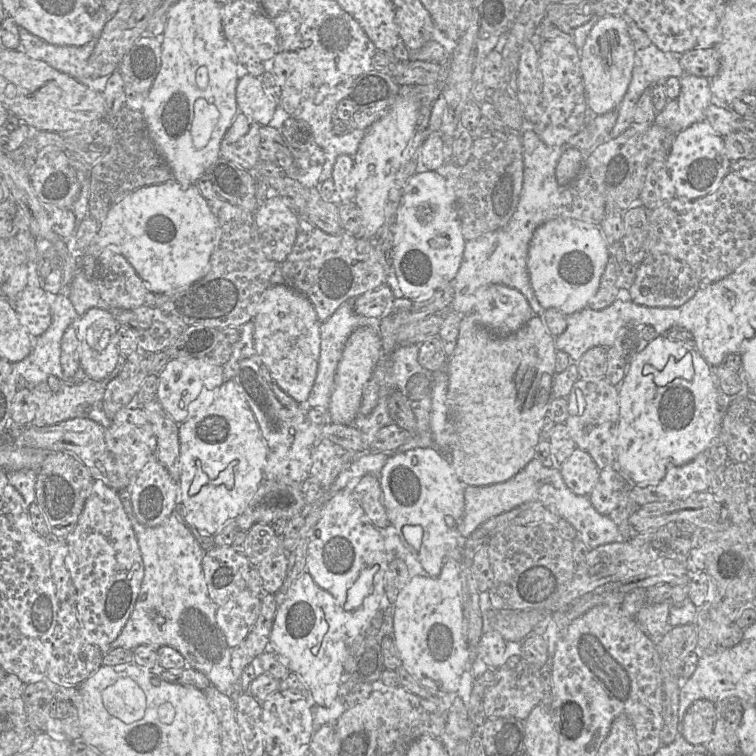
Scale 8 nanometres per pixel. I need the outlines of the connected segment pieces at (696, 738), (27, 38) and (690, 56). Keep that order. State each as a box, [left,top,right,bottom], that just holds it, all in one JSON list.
[[680,700,716,745],[19,27,99,80],[679,47,720,79]]

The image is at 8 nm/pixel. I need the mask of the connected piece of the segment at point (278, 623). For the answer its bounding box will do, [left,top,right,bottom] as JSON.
[268,571,347,707]

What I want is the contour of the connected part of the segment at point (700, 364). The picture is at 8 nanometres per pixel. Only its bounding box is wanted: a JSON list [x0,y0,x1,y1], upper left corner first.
[616,335,723,486]

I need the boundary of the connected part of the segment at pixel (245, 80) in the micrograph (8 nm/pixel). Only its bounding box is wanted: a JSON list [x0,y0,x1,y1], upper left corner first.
[237,71,278,126]

